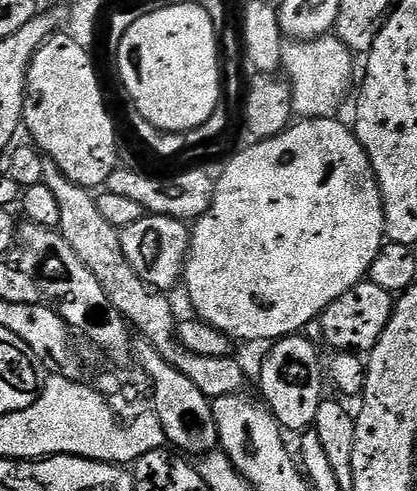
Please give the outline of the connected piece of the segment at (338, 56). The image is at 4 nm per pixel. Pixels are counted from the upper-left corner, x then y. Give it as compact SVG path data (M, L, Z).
M334 34L319 36L317 40L283 43L280 68L286 71L284 76L290 86L290 106L295 117L317 120L335 115L333 112L350 92L350 83L356 80L353 54L351 45Z

